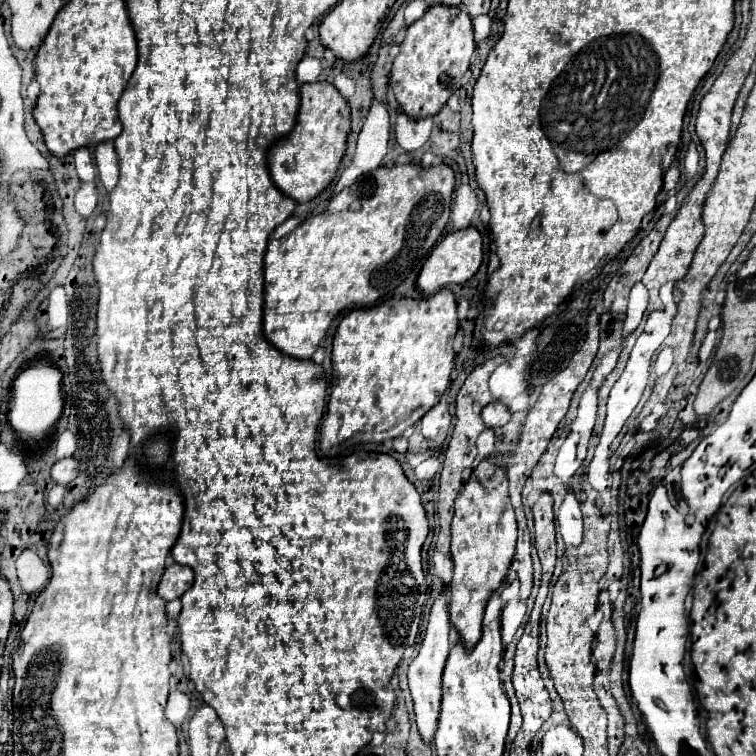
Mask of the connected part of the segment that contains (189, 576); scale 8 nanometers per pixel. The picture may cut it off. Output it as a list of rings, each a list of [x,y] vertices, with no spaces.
[[[168,564],[164,568],[162,580],[158,584],[158,596],[164,598],[166,602],[180,598],[194,582],[194,572],[188,566],[182,564]]]

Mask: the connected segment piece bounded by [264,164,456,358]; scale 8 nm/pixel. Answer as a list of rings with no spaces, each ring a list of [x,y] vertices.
[[[398,164],[398,166],[380,166],[368,174],[362,174],[360,178],[356,178],[356,182],[348,188],[344,188],[342,192],[338,192],[328,208],[320,214],[314,214],[312,218],[304,220],[292,234],[288,234],[286,238],[278,238],[278,240],[270,240],[268,248],[266,248],[266,256],[264,256],[264,334],[268,338],[268,342],[272,342],[280,352],[288,354],[288,356],[296,356],[296,358],[312,358],[312,354],[316,352],[320,340],[324,338],[326,330],[332,324],[332,318],[346,310],[346,308],[354,308],[354,306],[370,306],[380,298],[386,298],[388,294],[392,294],[410,272],[414,272],[416,268],[422,266],[422,262],[426,260],[426,256],[430,254],[430,250],[434,248],[434,244],[438,242],[448,218],[450,218],[450,206],[452,206],[452,192],[454,192],[454,184],[456,184],[456,176],[454,170],[448,164],[440,164],[440,166],[420,166],[420,164]]]

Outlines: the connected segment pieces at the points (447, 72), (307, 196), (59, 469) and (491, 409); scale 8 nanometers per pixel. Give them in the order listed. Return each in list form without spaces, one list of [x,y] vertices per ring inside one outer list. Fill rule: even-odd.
[[[444,4],[430,6],[420,20],[408,26],[400,52],[392,62],[390,84],[400,108],[412,118],[434,116],[460,90],[460,80],[470,66],[474,48],[472,22],[462,8]]]
[[[330,82],[302,84],[300,90],[302,94],[296,126],[290,136],[272,146],[268,162],[274,184],[296,202],[306,202],[316,198],[336,176],[346,150],[346,136],[350,132],[350,108]]]
[[[64,458],[64,460],[58,460],[54,466],[52,466],[52,480],[56,484],[70,484],[74,478],[78,476],[78,462],[74,458]]]
[[[492,402],[488,406],[482,408],[482,420],[488,428],[496,428],[496,426],[504,426],[510,420],[510,412],[506,406],[502,406],[500,402]]]

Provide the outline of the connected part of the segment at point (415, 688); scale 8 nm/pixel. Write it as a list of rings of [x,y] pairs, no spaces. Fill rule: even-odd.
[[[442,590],[432,604],[426,634],[424,634],[424,640],[420,644],[420,652],[408,668],[408,686],[410,686],[410,692],[412,692],[412,700],[414,700],[418,730],[422,734],[424,742],[432,742],[432,734],[436,732],[436,718],[438,718],[438,712],[440,712],[440,674],[444,670],[444,662],[446,662],[448,650],[450,650],[450,638],[448,636],[450,636],[448,590]]]

